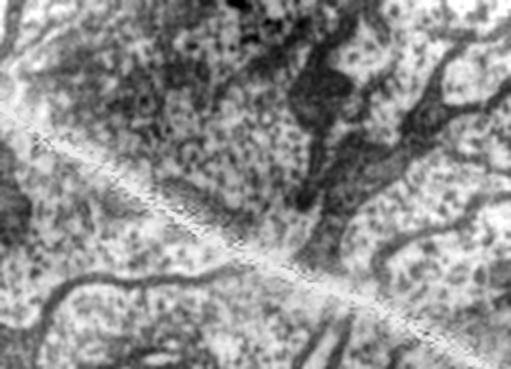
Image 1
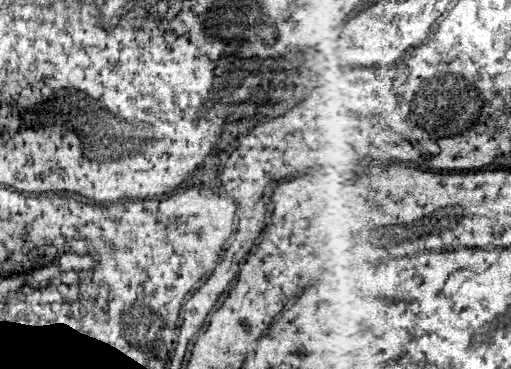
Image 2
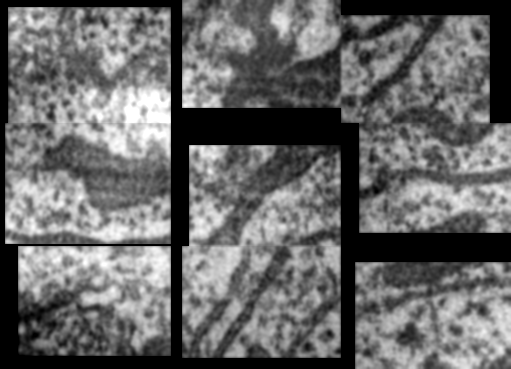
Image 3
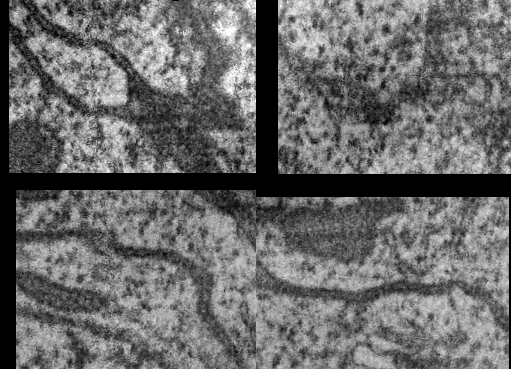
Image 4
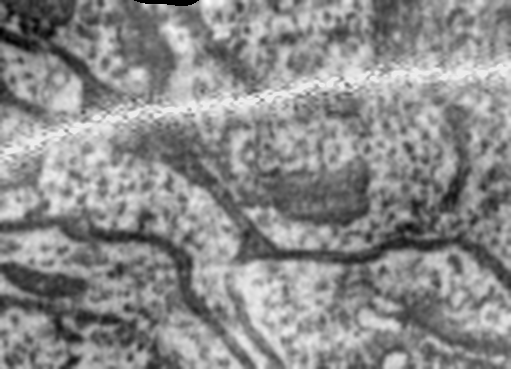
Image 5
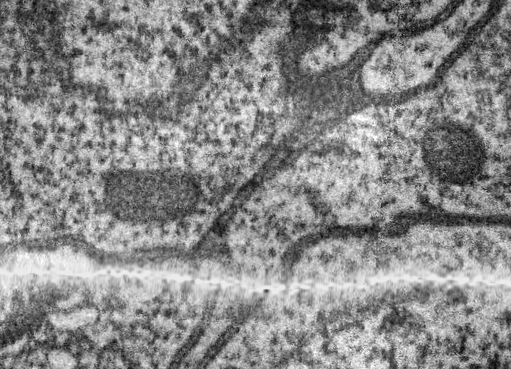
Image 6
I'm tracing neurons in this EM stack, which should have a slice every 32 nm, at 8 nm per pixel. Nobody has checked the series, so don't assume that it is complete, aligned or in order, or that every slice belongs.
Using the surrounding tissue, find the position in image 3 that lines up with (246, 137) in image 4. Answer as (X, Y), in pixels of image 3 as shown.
(236, 95)

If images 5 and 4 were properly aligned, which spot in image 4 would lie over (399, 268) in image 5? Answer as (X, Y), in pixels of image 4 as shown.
(396, 308)

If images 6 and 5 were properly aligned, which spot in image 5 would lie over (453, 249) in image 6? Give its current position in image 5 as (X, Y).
(14, 256)

